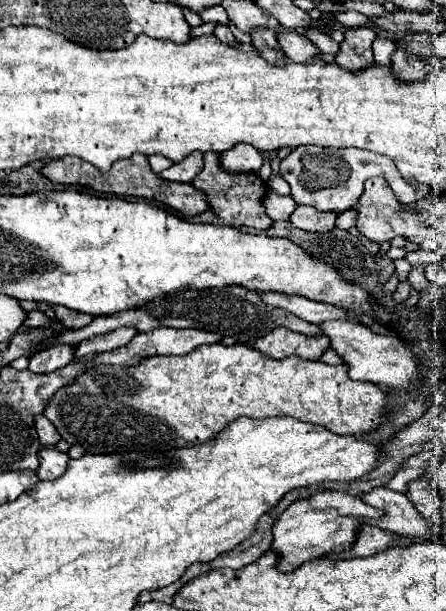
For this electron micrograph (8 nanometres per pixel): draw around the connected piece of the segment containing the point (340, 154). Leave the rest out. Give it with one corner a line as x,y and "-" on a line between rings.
301,146
295,148
283,162
279,168
279,174
287,180
287,184
291,186
291,196
297,204
305,204
305,206
313,206
319,212
335,212
341,214
345,210
353,210
363,194
363,184
369,178
385,178
389,182
389,186
393,188
393,194
397,196
399,202
411,204
417,202
421,198
425,198
429,194
427,186
409,186
399,170
395,168
393,160
375,154
375,152
365,152
359,148
343,148
337,150
335,156
335,148
319,148
319,146

